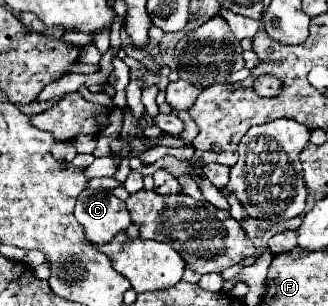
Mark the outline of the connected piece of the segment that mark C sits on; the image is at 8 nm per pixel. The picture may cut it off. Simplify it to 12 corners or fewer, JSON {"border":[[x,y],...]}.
{"border":[[83,190],[75,218],[93,244],[131,224],[111,190]]}

